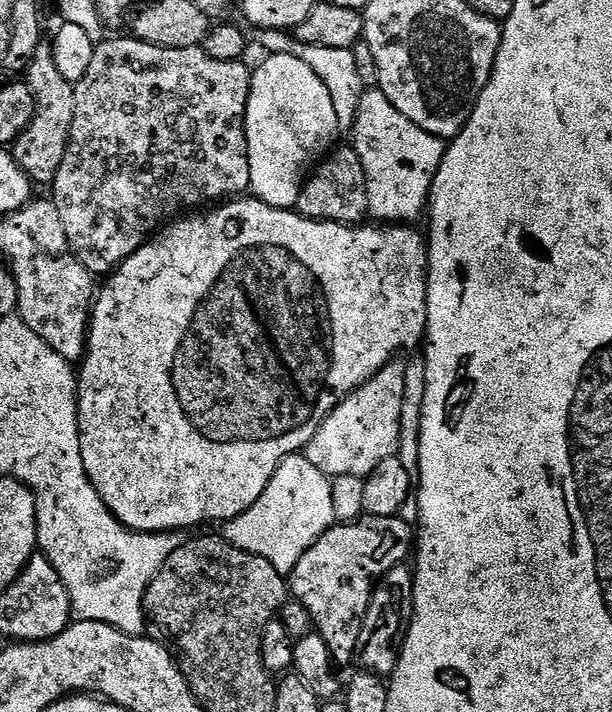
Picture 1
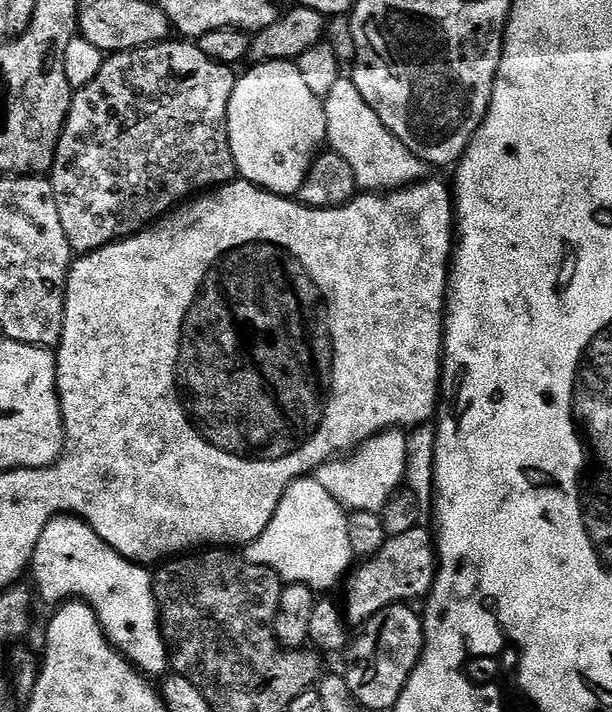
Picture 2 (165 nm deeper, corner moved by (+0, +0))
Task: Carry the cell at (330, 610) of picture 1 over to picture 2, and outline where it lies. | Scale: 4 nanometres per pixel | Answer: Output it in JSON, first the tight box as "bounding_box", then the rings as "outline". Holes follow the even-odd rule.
{"bounding_box":[342,526,438,626],"outline":[[[417,526],[406,530],[397,536],[389,535],[381,548],[367,557],[363,562],[357,563],[349,571],[346,577],[344,588],[344,600],[342,599],[342,611],[352,626],[363,626],[367,624],[374,614],[386,610],[391,604],[403,604],[405,602],[423,601],[428,593],[432,591],[432,583],[436,581],[436,566],[438,563],[438,548],[434,543],[434,536],[424,529],[424,526]]]}

